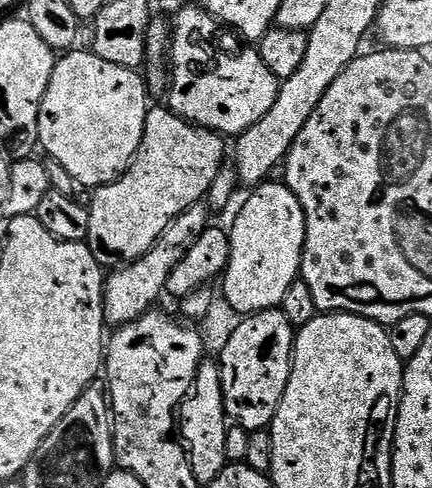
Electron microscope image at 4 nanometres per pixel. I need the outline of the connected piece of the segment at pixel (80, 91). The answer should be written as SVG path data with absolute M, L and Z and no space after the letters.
M90 50L79 51L68 51L55 61L45 98L39 107L38 147L44 148L50 159L65 166L65 171L77 178L77 182L81 182L89 190L94 190L123 176L137 154L137 146L141 146L145 118L149 111L149 93L144 77L136 69L113 66L113 62L97 58L97 54Z

